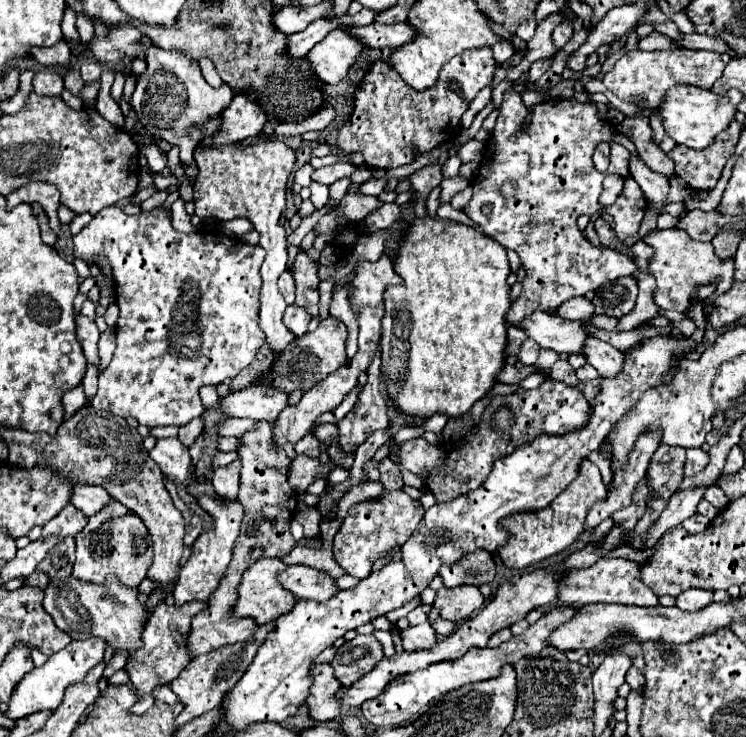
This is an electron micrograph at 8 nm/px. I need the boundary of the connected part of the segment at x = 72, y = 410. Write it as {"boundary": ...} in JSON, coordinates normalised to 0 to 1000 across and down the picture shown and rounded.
{"boundary":[[[110,521],[107,524],[102,524],[102,526],[97,526],[94,532],[88,532],[86,537],[83,537],[83,554],[86,554],[86,570],[91,570],[91,567],[97,567],[113,548],[115,548],[115,535],[113,535],[113,529],[110,529]]]}

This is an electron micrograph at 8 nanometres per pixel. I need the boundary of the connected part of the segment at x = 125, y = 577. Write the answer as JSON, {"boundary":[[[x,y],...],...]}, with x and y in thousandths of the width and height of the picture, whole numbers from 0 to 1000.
{"boundary":[[[169,697],[161,703],[142,706],[131,719],[121,725],[105,722],[102,733],[102,765],[97,773],[99,784],[134,792],[142,779],[153,779],[172,798],[185,798],[185,792],[196,784],[198,768],[204,765],[204,733],[190,711],[190,703],[182,697]]]}

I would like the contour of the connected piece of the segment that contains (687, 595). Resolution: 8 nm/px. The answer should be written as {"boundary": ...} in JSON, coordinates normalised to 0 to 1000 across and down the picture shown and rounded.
{"boundary":[[[925,798],[920,803],[914,803],[906,811],[906,822],[917,830],[930,830],[930,828],[941,828],[954,817],[954,803],[952,801],[938,801],[938,798]]]}

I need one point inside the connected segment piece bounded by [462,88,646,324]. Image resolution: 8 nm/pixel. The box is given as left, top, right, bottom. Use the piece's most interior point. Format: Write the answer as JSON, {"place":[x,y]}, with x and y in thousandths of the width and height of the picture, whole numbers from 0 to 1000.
{"place":[718,240]}

